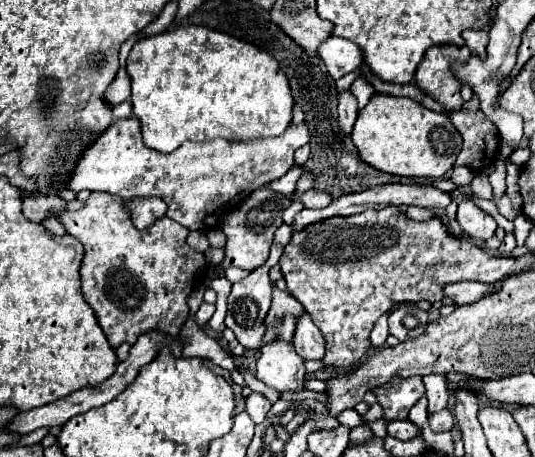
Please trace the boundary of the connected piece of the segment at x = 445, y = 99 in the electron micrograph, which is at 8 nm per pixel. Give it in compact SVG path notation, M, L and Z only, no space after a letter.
M441 45L431 47L425 53L425 59L417 67L415 81L417 85L435 99L445 113L461 111L463 99L461 99L461 87L457 75L451 71L451 63L467 63L471 57L471 51L467 47L455 47L455 45Z

